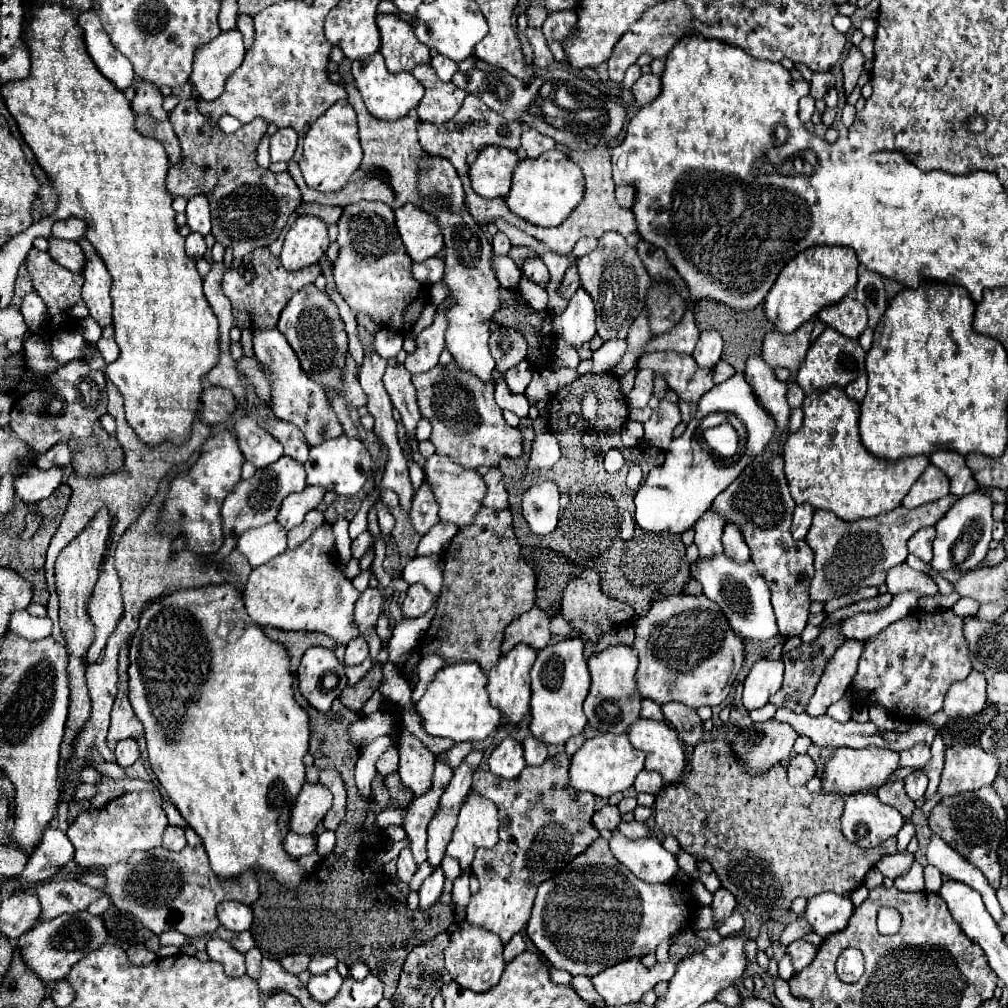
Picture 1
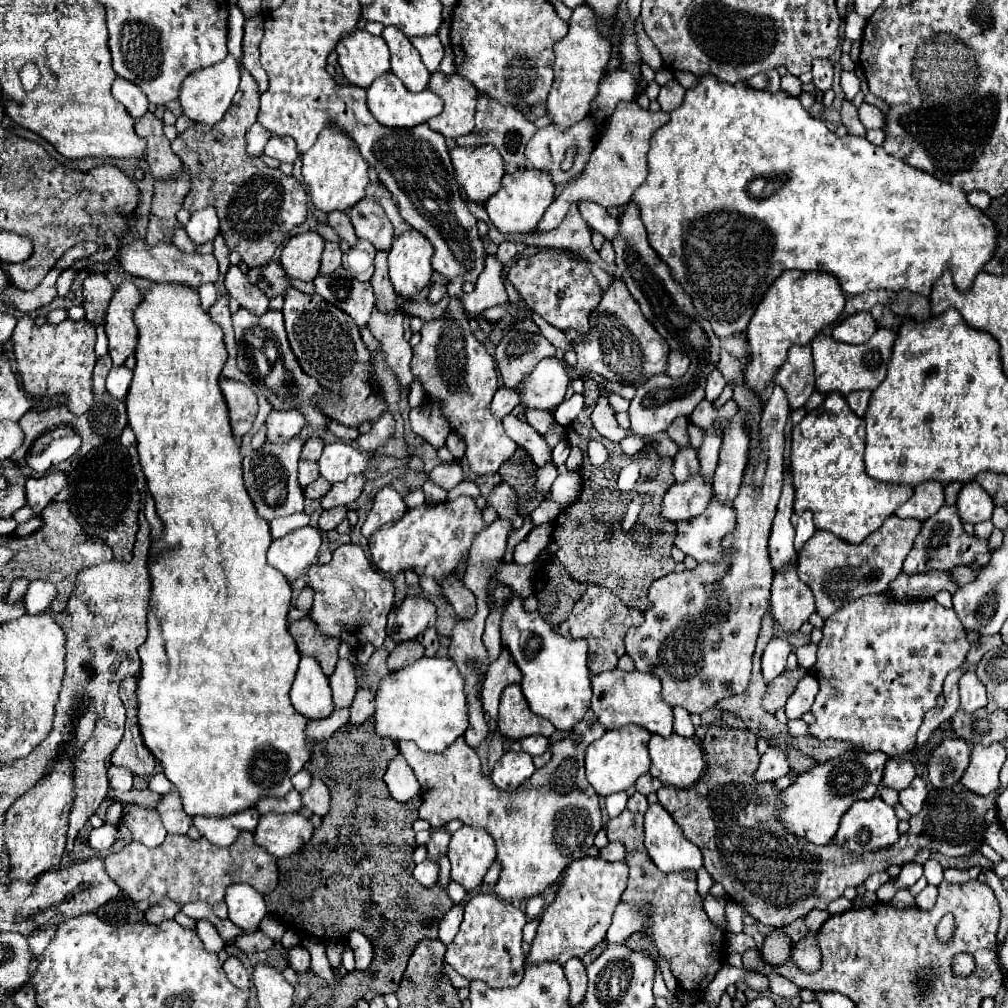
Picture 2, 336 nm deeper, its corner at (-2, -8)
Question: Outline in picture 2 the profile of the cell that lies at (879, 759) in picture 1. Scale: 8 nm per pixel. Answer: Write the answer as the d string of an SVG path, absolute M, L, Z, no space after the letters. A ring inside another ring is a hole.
M846 751L840 757L818 763L810 771L800 773L796 781L780 795L780 799L784 801L784 809L780 811L784 827L796 831L796 835L810 839L816 845L830 843L838 831L840 817L850 809L850 805L854 801L872 799L876 795L886 759L888 757L882 755L882 751Z

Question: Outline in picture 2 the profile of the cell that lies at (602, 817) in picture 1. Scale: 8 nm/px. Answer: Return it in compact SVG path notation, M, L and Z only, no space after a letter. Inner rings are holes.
M624 809L618 817L606 823L608 839L622 841L628 849L624 861L628 863L630 879L622 895L622 901L630 905L644 905L644 903L654 905L656 917L644 929L644 933L648 933L654 939L658 953L670 963L672 975L676 977L680 989L688 993L700 993L712 983L714 975L724 965L722 957L726 957L726 939L724 933L710 923L706 911L702 909L702 899L696 891L696 873L694 871L662 873L658 867L654 867L654 861L648 857L644 847L642 819L644 815Z

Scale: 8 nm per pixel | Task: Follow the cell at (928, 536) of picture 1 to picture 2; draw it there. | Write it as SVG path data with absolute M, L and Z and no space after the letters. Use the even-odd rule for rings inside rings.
M944 505L936 515L926 519L922 523L922 529L914 541L914 547L910 549L906 561L904 561L904 571L906 573L918 573L918 571L948 571L956 565L964 565L964 547L966 555L974 557L978 553L986 553L988 541L986 539L976 539L976 537L964 537L964 527L958 521L958 513L954 507Z

